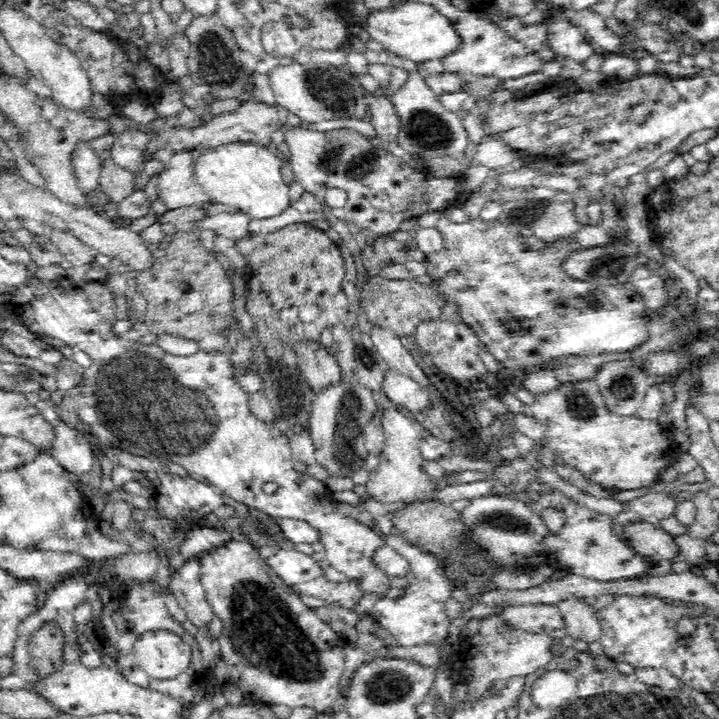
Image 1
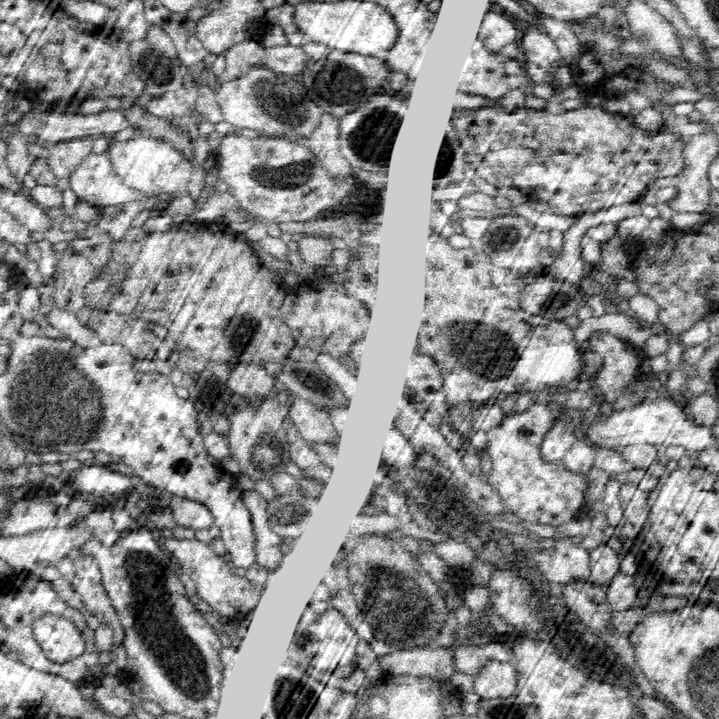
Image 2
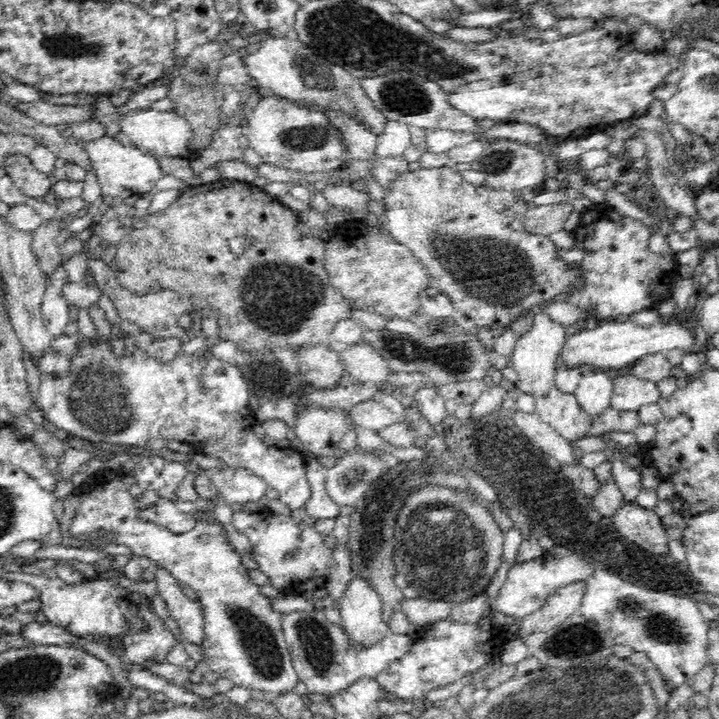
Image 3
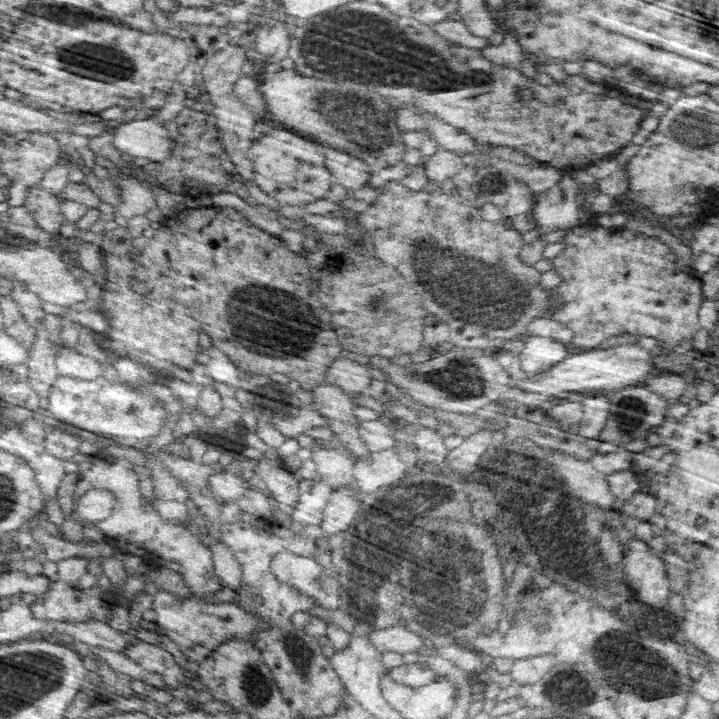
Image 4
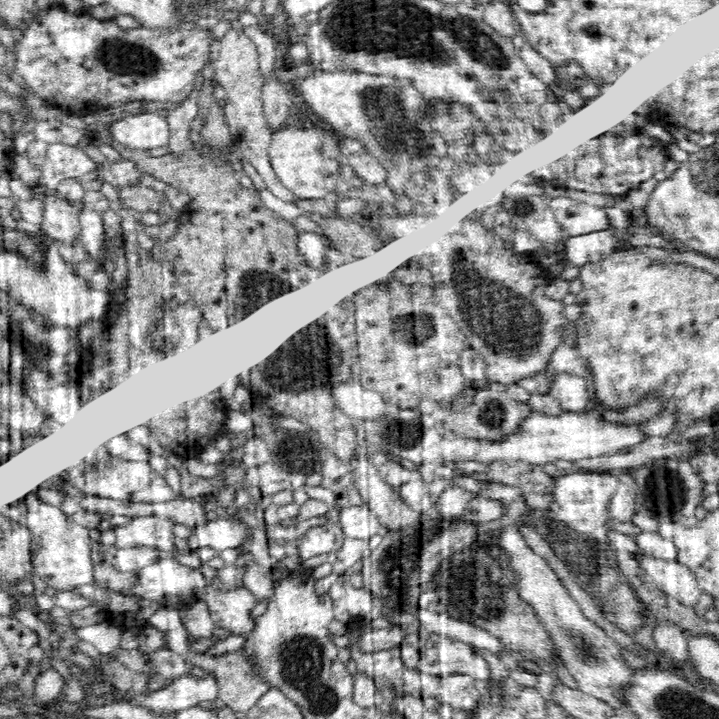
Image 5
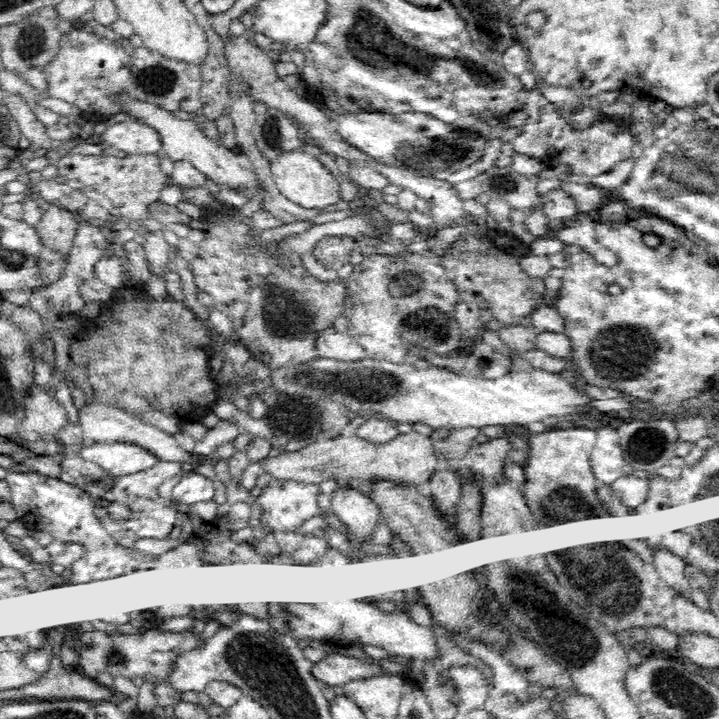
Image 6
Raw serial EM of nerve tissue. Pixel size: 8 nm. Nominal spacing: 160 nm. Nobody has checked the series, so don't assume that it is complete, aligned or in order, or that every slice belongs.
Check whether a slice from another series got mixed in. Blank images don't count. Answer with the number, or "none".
none

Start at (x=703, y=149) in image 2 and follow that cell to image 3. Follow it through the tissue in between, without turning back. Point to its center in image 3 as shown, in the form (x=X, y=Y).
(x=705, y=100)

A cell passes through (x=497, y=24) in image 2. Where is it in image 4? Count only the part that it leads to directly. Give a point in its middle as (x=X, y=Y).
(x=475, y=15)

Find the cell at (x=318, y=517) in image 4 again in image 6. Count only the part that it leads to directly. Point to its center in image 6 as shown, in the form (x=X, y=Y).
(x=283, y=506)

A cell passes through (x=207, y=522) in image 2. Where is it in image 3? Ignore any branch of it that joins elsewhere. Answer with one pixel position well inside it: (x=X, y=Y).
(x=237, y=485)

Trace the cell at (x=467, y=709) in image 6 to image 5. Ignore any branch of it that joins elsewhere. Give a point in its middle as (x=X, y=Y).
(x=385, y=666)

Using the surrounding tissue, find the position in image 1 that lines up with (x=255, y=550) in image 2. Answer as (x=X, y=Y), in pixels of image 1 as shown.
(x=354, y=551)

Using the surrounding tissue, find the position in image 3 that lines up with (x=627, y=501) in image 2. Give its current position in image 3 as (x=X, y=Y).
(x=651, y=412)

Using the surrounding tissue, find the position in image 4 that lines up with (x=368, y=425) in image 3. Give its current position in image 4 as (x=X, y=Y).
(x=368, y=441)

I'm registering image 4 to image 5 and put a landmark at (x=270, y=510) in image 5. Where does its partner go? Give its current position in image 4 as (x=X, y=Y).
(x=245, y=459)

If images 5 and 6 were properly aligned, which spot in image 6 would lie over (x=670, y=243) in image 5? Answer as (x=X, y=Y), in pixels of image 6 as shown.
(x=656, y=227)

